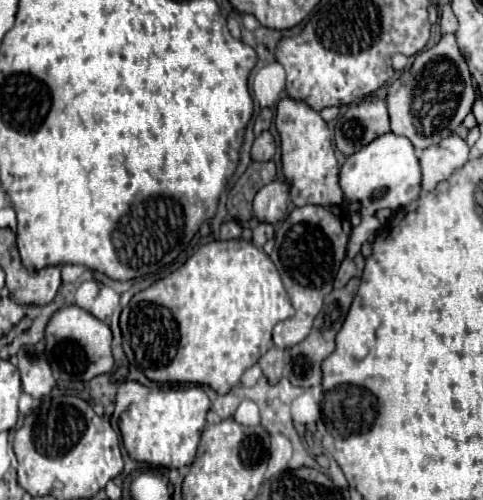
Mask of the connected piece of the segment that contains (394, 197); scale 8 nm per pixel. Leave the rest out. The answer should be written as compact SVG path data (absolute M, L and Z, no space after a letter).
M385 133L371 141L367 147L359 149L355 155L349 155L339 173L339 185L343 189L343 197L349 201L361 203L361 225L351 231L347 255L355 257L365 241L373 241L379 229L379 221L375 213L379 209L401 209L415 201L421 195L421 167L415 157L415 149L407 137L399 137L395 133Z

